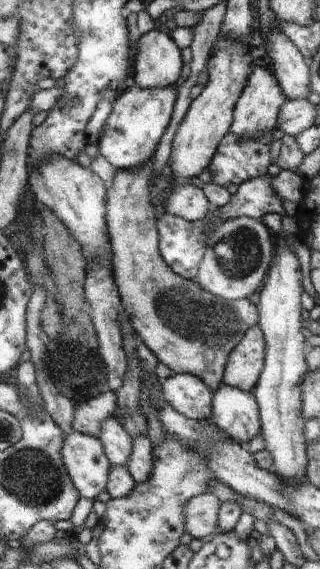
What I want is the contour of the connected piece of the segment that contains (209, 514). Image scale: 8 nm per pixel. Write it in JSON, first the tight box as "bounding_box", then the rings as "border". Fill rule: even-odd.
{"bounding_box":[182,493,221,539],"border":[[[210,493],[189,497],[182,507],[184,532],[192,539],[202,539],[216,528],[216,515],[221,502]]]}

